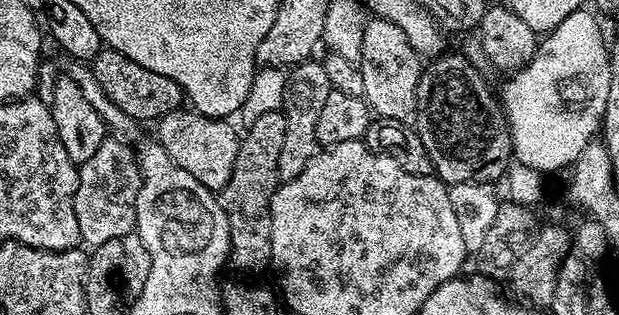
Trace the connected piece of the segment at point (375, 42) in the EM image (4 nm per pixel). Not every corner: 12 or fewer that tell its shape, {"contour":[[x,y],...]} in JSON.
{"contour":[[365,22],[362,98],[415,116],[422,59],[398,25]]}

